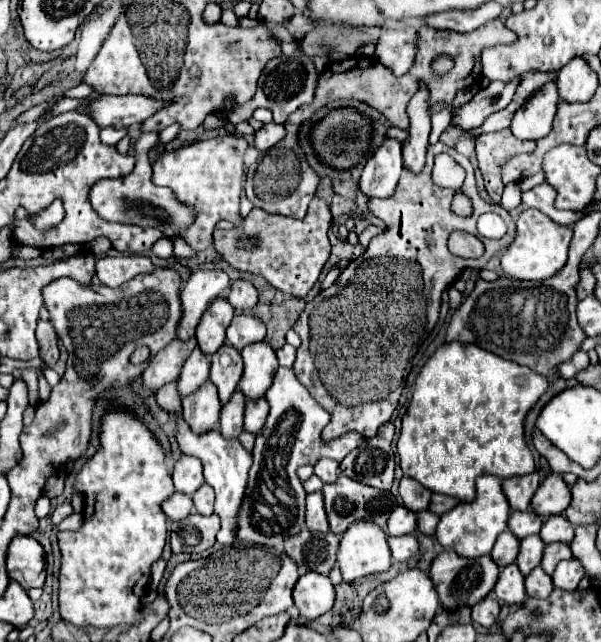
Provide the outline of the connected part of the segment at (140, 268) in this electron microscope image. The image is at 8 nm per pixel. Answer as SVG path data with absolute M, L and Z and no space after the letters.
M106 255L96 263L100 283L108 287L120 287L140 273L154 271L154 263L148 255Z

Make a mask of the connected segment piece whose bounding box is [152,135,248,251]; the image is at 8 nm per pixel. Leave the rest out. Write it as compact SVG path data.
M238 135L212 137L206 141L180 147L170 153L162 153L154 161L152 181L156 185L170 187L178 201L192 205L196 209L196 221L182 233L182 239L190 243L192 249L202 251L213 245L214 225L218 219L240 223L240 193L242 193L242 169L246 141Z

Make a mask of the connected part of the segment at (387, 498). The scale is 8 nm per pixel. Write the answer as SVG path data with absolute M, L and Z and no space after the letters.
M340 475L336 483L324 485L322 493L324 493L324 507L326 507L330 531L336 535L342 535L354 521L372 521L372 523L378 523L380 527L386 527L390 513L398 507L398 501L390 491L378 491L374 487L348 479L346 475Z

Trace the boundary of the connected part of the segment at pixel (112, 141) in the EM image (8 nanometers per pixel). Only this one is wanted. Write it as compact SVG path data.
M104 127L104 129L100 131L100 139L102 139L102 143L106 143L106 145L116 145L124 135L126 135L126 129Z

